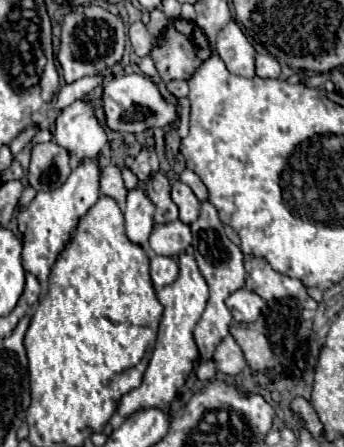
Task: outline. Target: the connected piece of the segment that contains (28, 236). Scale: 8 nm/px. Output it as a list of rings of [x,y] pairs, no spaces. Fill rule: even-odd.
[[[81,160],[69,174],[63,186],[49,190],[49,192],[37,192],[37,196],[31,200],[29,206],[21,208],[17,214],[19,232],[23,236],[23,268],[37,276],[41,288],[47,288],[47,278],[51,272],[51,266],[55,258],[59,256],[59,250],[67,244],[67,238],[75,232],[75,226],[79,218],[97,202],[99,198],[99,162],[97,160]]]

